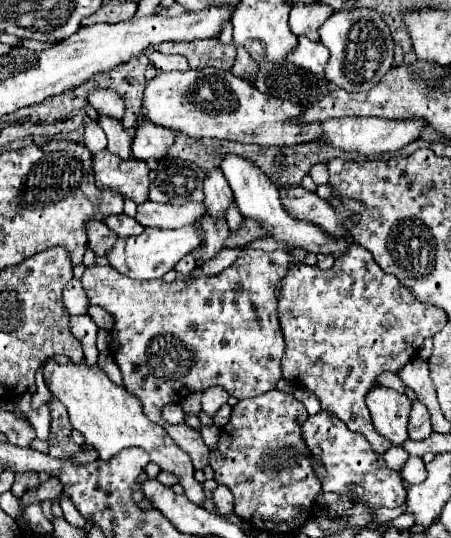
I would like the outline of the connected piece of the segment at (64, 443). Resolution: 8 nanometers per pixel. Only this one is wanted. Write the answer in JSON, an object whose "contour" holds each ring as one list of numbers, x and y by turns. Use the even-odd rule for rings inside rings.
{"contour":[[49,402,51,408,51,436,49,436,49,454,55,456,73,456,77,452,81,452,83,448,77,446,75,442,71,442,69,432,71,432,71,424,69,420,59,420,61,414,57,412,65,412,65,408,61,406,61,402]]}

